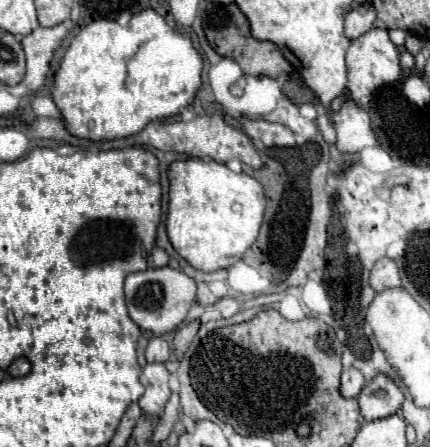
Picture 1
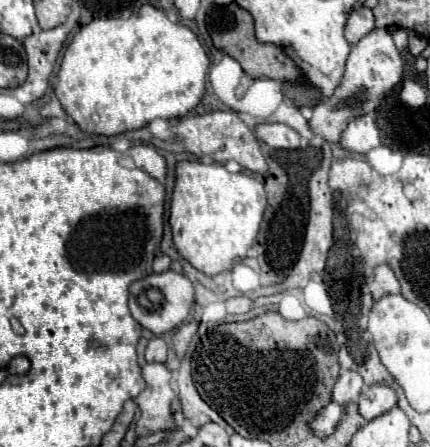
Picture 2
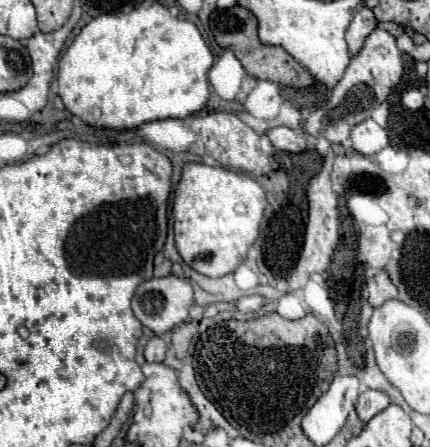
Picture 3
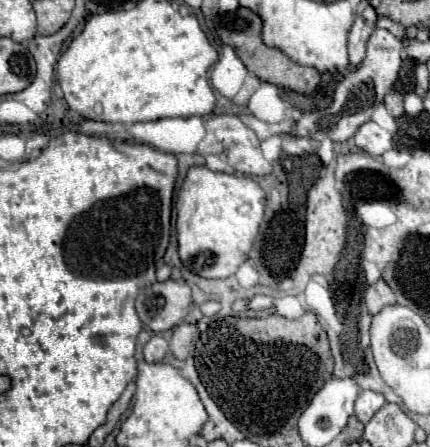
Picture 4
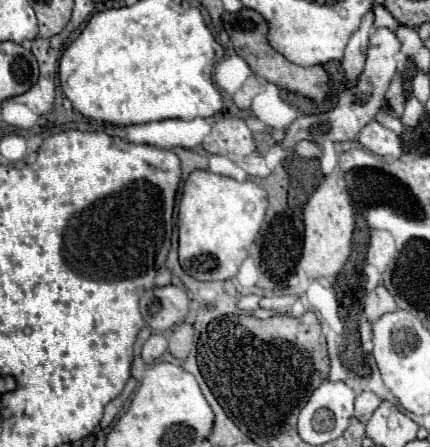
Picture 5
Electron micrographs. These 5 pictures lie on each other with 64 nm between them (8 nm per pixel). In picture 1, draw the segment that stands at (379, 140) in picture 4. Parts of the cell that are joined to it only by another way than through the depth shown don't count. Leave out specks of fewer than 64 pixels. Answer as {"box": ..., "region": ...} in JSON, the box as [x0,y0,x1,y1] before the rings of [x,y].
{"box":[330,100,376,154],"region":[[[352,100],[344,102],[340,112],[330,112],[336,124],[336,148],[344,154],[358,154],[368,146],[376,146],[376,134],[372,130],[372,120],[366,110],[362,110]]]}

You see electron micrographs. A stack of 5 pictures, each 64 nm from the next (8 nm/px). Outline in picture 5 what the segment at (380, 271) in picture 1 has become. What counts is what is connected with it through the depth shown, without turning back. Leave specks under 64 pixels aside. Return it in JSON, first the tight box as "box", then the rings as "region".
{"box":[364,286,396,324],"region":[[[378,286],[374,292],[366,294],[364,312],[366,312],[366,318],[370,324],[376,322],[380,316],[384,316],[384,312],[394,312],[394,310],[396,310],[396,302],[384,286]]]}

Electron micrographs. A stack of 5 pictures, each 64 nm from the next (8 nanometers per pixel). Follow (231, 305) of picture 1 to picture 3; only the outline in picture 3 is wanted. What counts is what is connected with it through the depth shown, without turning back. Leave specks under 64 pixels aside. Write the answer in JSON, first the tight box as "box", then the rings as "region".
{"box":[236,296,266,312],"region":[[[244,296],[240,300],[236,300],[236,306],[240,312],[256,312],[264,306],[266,298],[264,296]]]}

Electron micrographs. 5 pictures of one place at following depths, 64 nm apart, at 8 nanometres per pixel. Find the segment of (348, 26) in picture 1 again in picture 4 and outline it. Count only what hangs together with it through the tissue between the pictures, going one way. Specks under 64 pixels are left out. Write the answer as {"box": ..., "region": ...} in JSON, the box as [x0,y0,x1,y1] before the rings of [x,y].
{"box":[348,6,376,66],"region":[[[368,6],[358,16],[358,20],[354,22],[354,26],[348,34],[348,60],[350,60],[350,66],[356,66],[364,60],[366,42],[368,42],[374,28],[376,28],[376,12],[374,12],[372,6]]]}

